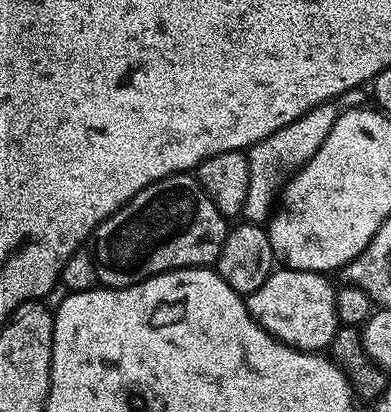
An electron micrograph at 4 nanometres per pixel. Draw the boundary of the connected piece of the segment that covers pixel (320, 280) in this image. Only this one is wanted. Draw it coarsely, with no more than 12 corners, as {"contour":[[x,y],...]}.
{"contour":[[279,267],[245,297],[261,328],[302,352],[340,327],[331,277]]}

